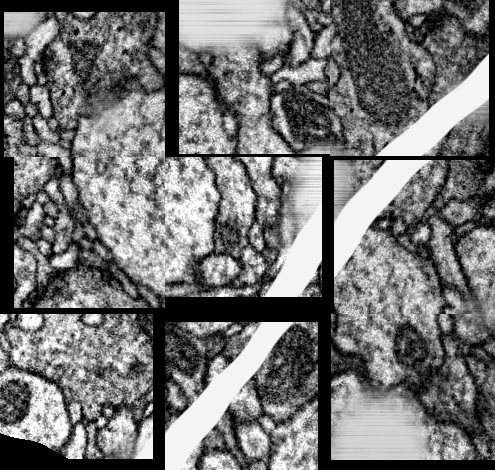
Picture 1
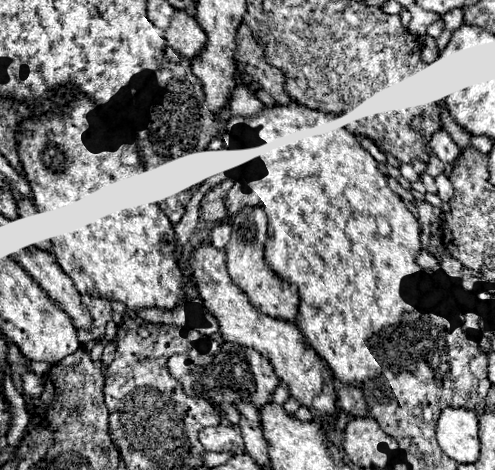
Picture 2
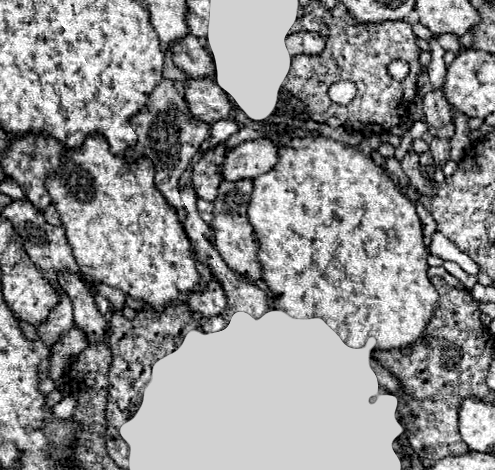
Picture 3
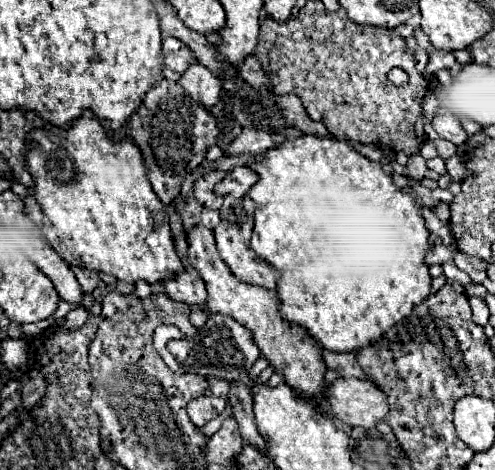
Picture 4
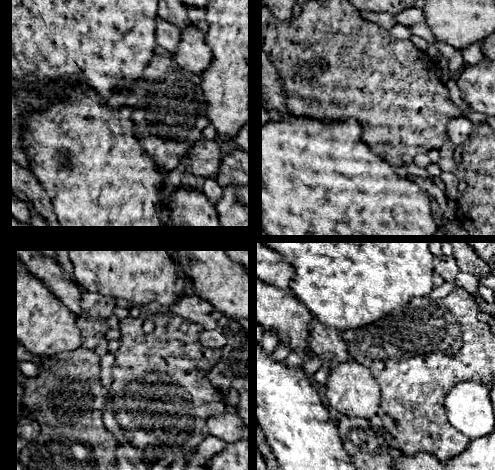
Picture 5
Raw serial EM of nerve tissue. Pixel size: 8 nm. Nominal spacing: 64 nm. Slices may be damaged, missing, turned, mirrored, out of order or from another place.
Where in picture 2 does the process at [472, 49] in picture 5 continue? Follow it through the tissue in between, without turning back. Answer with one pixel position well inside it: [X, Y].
[453, 19]

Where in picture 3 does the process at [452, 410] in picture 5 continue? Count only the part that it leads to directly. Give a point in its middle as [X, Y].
[481, 426]

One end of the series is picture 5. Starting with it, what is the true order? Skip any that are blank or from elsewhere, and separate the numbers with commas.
5, 2, 4, 1, 3

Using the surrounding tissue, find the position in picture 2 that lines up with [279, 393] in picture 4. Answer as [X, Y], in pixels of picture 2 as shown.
[302, 435]

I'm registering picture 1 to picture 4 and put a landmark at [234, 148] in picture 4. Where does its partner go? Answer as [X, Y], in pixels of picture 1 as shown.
[217, 327]

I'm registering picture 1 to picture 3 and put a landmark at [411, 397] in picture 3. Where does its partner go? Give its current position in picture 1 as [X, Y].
[131, 26]

